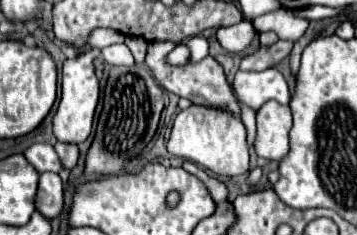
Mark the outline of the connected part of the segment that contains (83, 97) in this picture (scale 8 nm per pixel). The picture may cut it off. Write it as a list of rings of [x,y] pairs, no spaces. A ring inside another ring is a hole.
[[[87,50],[79,54],[73,60],[63,62],[63,72],[61,72],[61,84],[63,84],[63,94],[59,108],[53,116],[53,134],[57,136],[59,142],[71,142],[71,144],[81,144],[83,140],[89,138],[91,126],[93,126],[93,116],[95,108],[99,102],[99,80],[95,76],[95,52]]]

